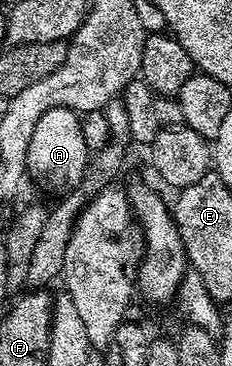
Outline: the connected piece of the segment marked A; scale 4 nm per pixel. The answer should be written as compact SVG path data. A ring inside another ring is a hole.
M53 107L40 116L32 130L26 159L27 173L57 194L74 191L81 185L90 153L84 141L81 117L70 108Z

